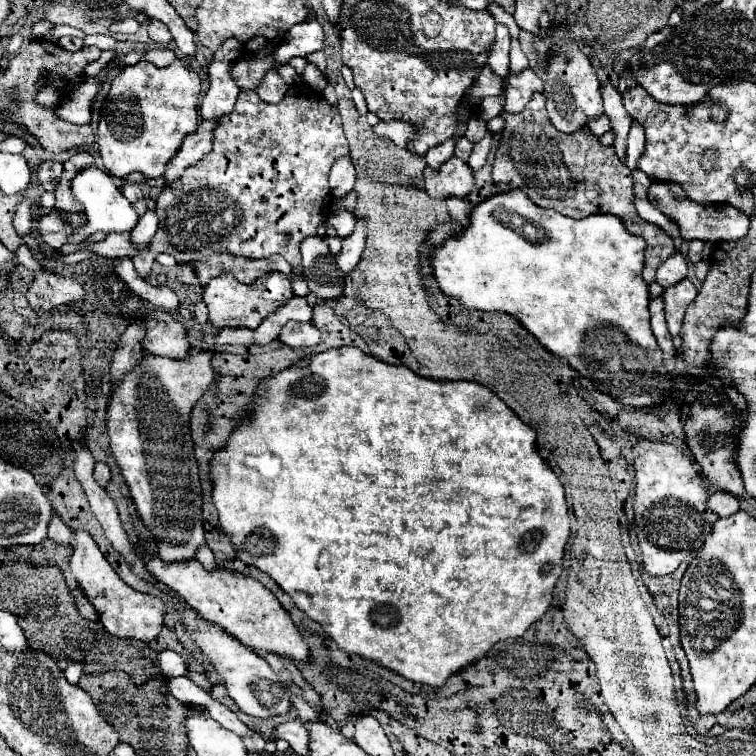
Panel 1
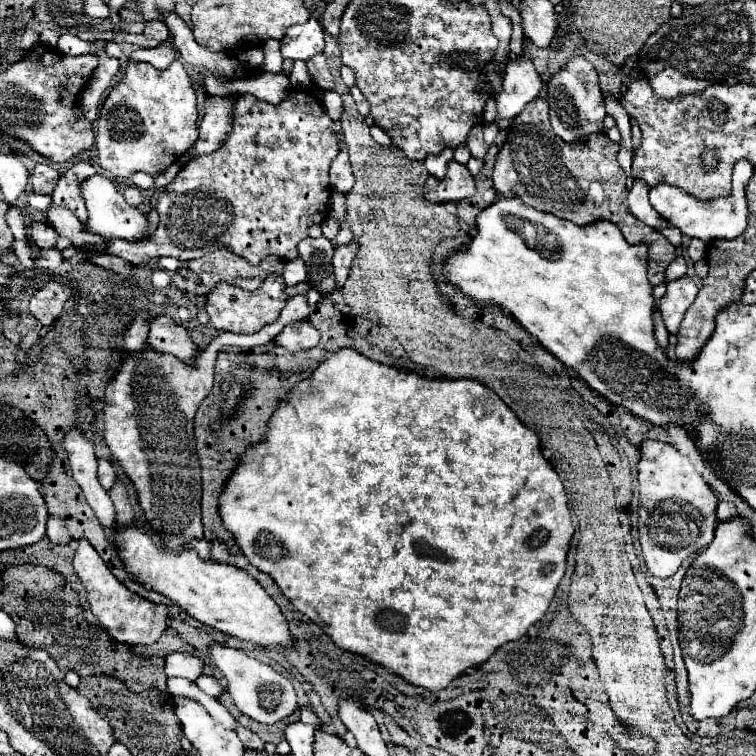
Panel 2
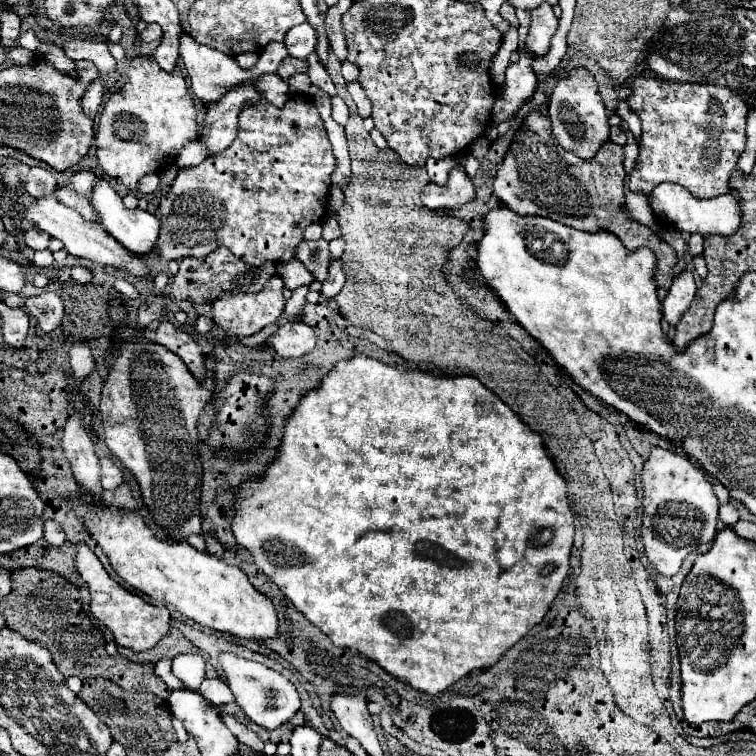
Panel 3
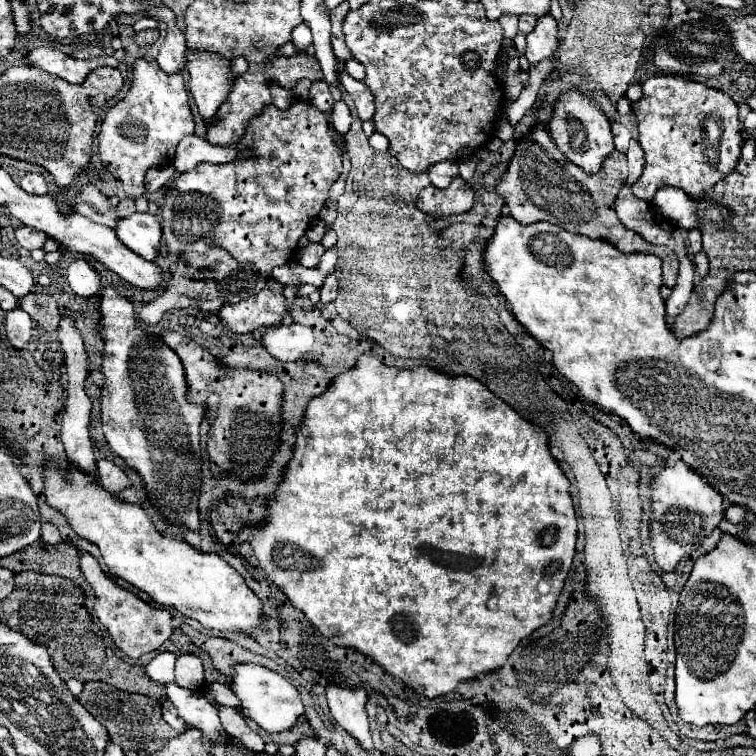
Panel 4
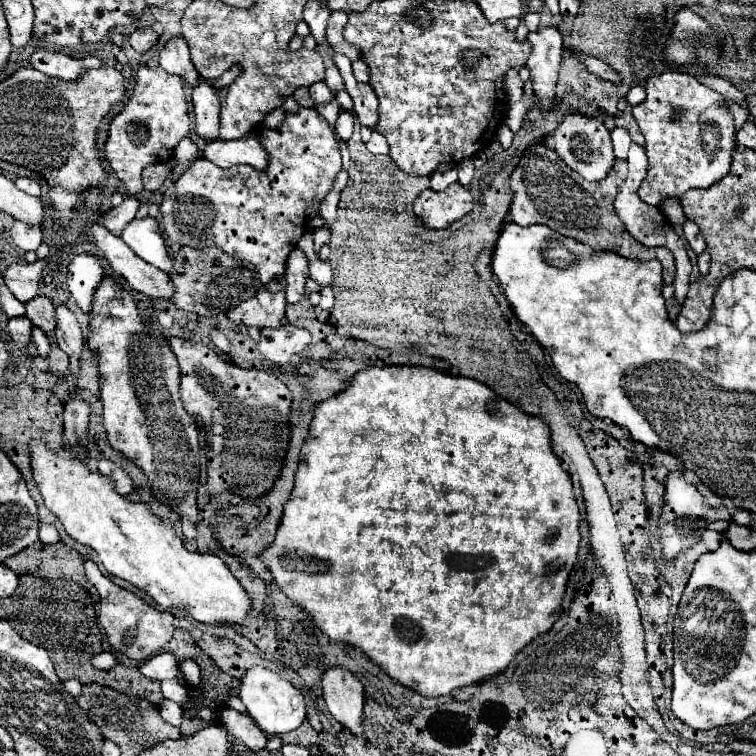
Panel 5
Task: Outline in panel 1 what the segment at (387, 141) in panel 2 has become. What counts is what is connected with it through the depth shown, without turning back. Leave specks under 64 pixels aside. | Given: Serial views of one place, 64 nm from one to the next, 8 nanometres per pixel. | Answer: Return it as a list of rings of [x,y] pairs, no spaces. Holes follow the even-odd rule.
[[[388,120],[388,122],[378,122],[374,126],[374,132],[382,138],[390,138],[396,146],[408,148],[408,142],[418,138],[418,128],[412,126],[410,122],[402,120]]]

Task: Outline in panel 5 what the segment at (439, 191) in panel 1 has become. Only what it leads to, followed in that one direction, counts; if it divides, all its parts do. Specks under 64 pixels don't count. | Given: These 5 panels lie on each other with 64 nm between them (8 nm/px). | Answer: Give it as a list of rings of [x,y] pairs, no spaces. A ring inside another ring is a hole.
[[[460,182],[450,184],[442,192],[424,190],[414,202],[414,214],[424,220],[428,228],[446,228],[472,210],[472,194]]]

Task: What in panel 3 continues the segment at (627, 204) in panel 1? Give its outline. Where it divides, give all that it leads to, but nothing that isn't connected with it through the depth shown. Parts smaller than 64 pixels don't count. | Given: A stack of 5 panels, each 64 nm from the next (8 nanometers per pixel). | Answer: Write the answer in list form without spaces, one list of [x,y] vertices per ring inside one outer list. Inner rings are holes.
[[[532,110],[526,114],[524,124],[528,128],[518,128],[518,132],[514,134],[512,144],[508,146],[508,152],[504,156],[504,160],[498,164],[498,172],[494,178],[494,194],[512,210],[516,210],[518,214],[538,214],[538,216],[548,216],[548,218],[556,218],[556,222],[568,224],[576,230],[598,230],[598,228],[606,228],[606,230],[614,230],[614,234],[618,234],[618,238],[622,240],[622,244],[628,250],[646,246],[656,254],[656,284],[668,288],[672,282],[672,266],[676,264],[678,256],[672,250],[670,244],[666,244],[662,238],[658,238],[648,226],[630,220],[628,214],[624,212],[624,186],[626,186],[626,172],[622,166],[622,146],[614,144],[614,142],[604,142],[594,158],[580,158],[570,150],[564,150],[556,140],[554,134],[550,130],[550,120],[540,112],[540,110]]]

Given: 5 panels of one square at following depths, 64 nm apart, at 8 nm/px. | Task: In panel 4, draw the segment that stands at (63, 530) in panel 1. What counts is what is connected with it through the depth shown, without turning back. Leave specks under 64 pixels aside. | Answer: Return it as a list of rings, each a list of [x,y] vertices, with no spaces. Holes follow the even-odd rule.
[[[46,522],[46,524],[42,524],[42,540],[56,546],[56,544],[62,542],[62,536],[60,536],[60,532],[58,532],[58,528],[54,524]]]

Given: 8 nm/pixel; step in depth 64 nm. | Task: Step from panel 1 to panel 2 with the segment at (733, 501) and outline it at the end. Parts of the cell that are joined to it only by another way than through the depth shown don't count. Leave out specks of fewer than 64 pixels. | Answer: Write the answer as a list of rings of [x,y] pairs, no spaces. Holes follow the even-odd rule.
[[[718,500],[718,504],[716,504],[716,516],[718,516],[720,520],[730,520],[730,518],[734,518],[734,516],[736,516],[736,506],[734,506],[734,502]]]

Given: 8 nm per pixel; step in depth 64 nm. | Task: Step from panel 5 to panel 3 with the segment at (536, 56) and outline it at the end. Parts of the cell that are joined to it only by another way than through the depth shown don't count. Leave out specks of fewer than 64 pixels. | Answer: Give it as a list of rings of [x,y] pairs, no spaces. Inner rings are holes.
[[[546,2],[526,12],[530,14],[530,30],[526,44],[534,54],[546,54],[550,48],[550,38],[558,28],[558,18],[554,16],[552,6],[548,6]]]

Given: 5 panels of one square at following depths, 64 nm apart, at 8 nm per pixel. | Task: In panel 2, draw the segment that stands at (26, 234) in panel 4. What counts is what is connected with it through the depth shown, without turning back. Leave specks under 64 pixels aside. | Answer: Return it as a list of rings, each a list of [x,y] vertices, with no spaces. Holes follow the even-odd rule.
[[[38,220],[32,224],[30,230],[30,238],[40,246],[40,248],[56,248],[56,240],[58,240],[58,232],[44,220]]]

